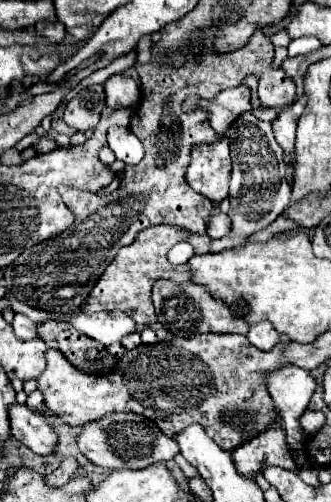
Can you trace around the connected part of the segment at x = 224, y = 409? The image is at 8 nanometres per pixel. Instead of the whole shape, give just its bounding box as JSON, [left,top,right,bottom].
[38,334,286,452]

